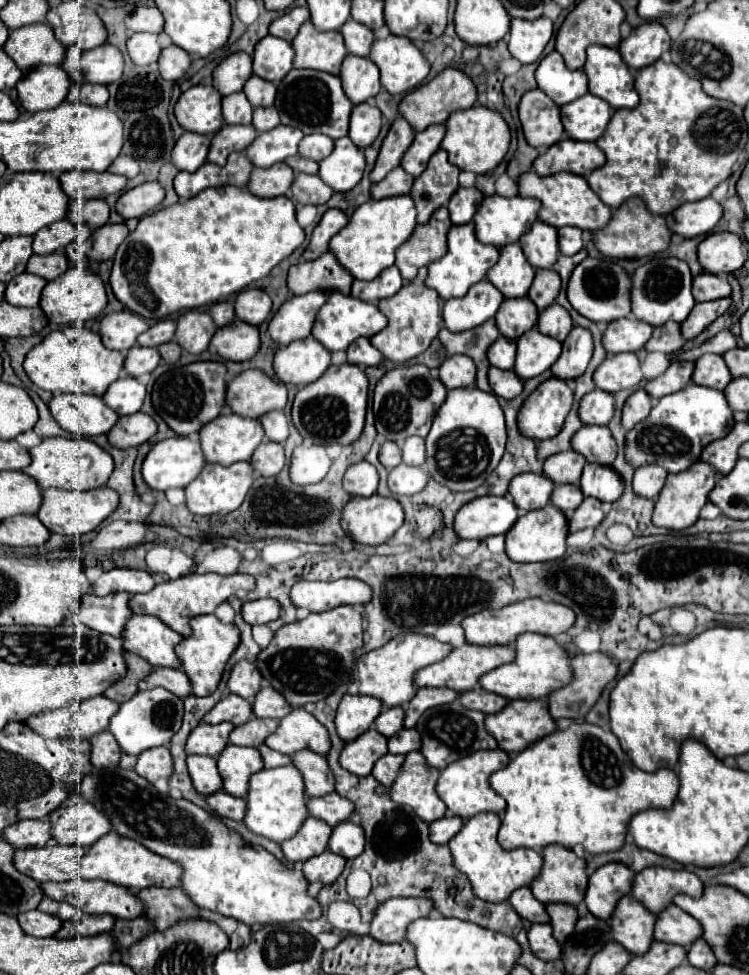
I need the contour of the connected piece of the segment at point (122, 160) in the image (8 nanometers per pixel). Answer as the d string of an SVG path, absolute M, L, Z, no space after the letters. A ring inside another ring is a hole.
M119 155L107 169L109 173L115 173L115 175L123 175L127 179L139 175L139 167L137 167L137 161L135 159L129 159L127 155Z

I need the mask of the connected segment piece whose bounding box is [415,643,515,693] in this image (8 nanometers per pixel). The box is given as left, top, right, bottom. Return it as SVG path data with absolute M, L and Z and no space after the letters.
M461 645L457 649L453 649L445 659L423 667L421 671L417 671L415 675L415 685L417 687L449 687L455 689L459 693L469 691L473 687L477 687L481 675L509 663L515 659L515 645L493 645L493 647L479 647L479 645Z

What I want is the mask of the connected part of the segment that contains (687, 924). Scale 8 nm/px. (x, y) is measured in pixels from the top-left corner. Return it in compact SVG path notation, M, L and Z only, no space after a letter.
M677 905L667 907L659 913L655 923L655 939L665 943L677 943L681 947L691 947L693 941L701 937L701 923Z

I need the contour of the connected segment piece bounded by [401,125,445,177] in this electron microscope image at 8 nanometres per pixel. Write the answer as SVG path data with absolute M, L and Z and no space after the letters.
M431 125L421 133L415 133L413 145L409 145L409 151L405 151L403 159L401 159L401 167L417 177L425 171L429 157L439 149L441 139L445 135L445 125Z

